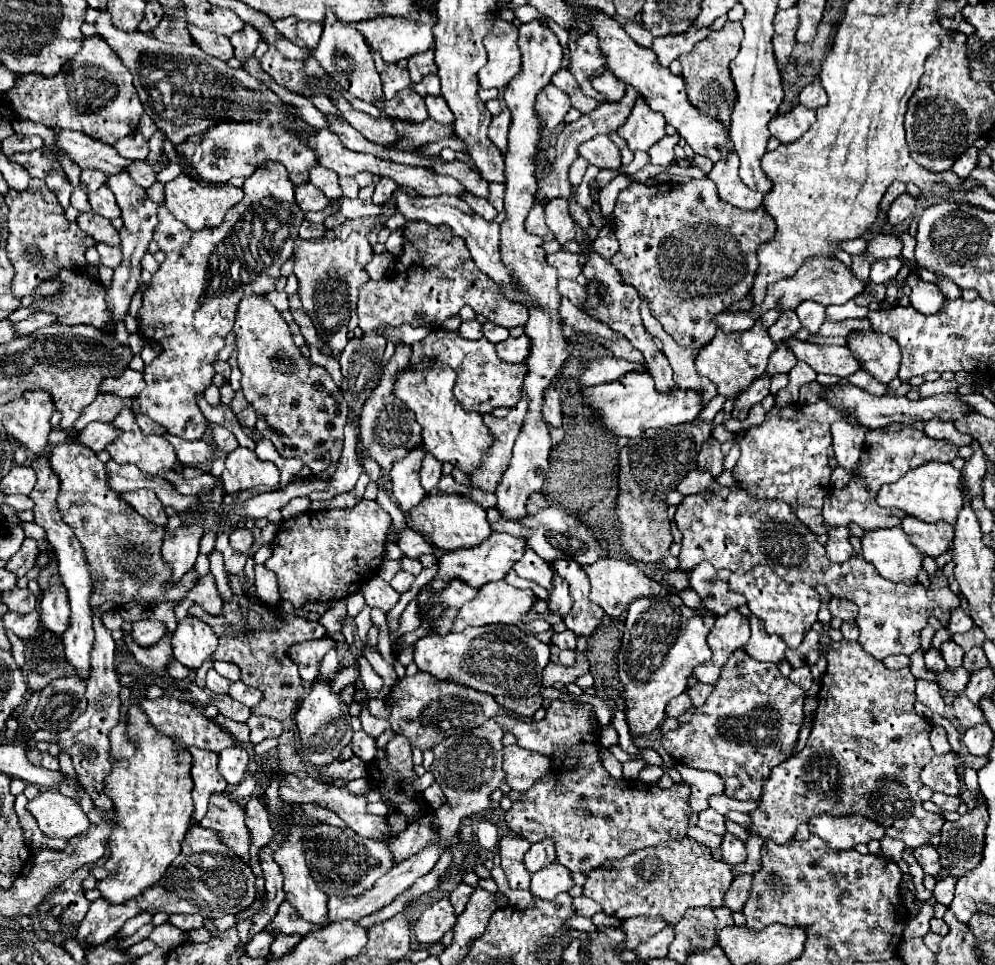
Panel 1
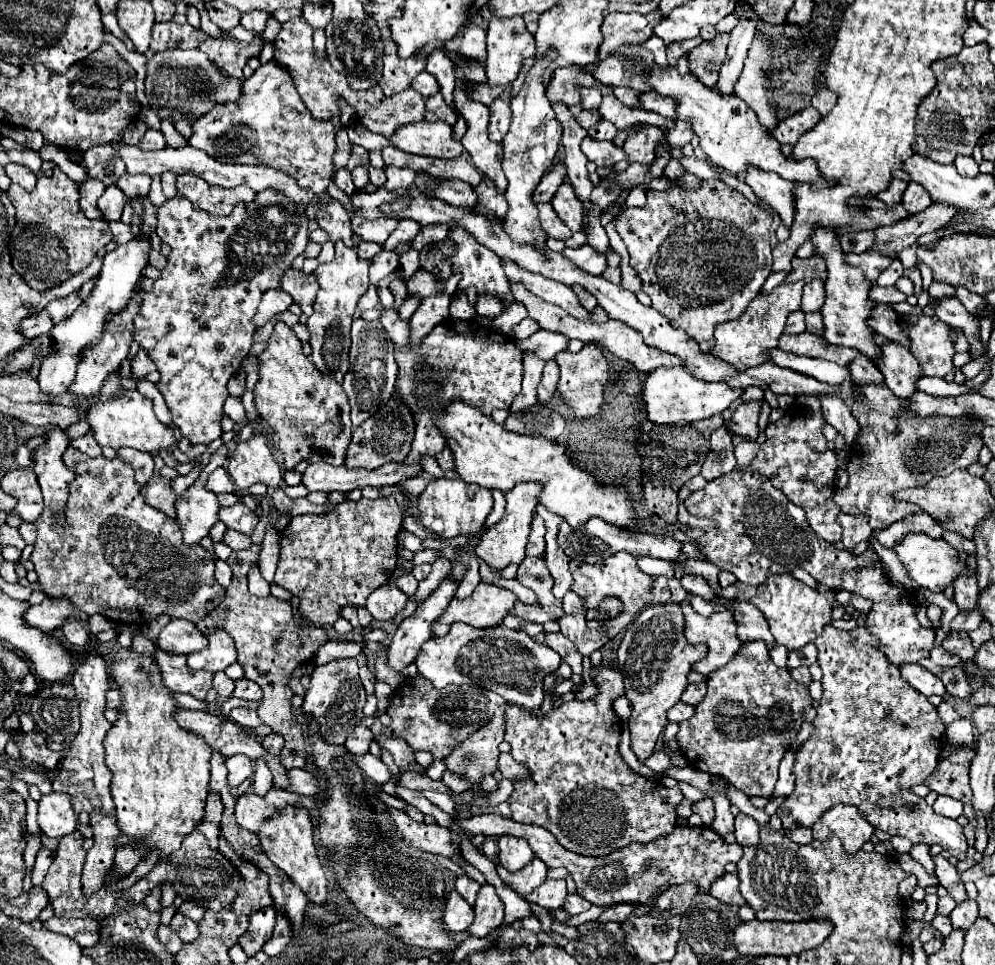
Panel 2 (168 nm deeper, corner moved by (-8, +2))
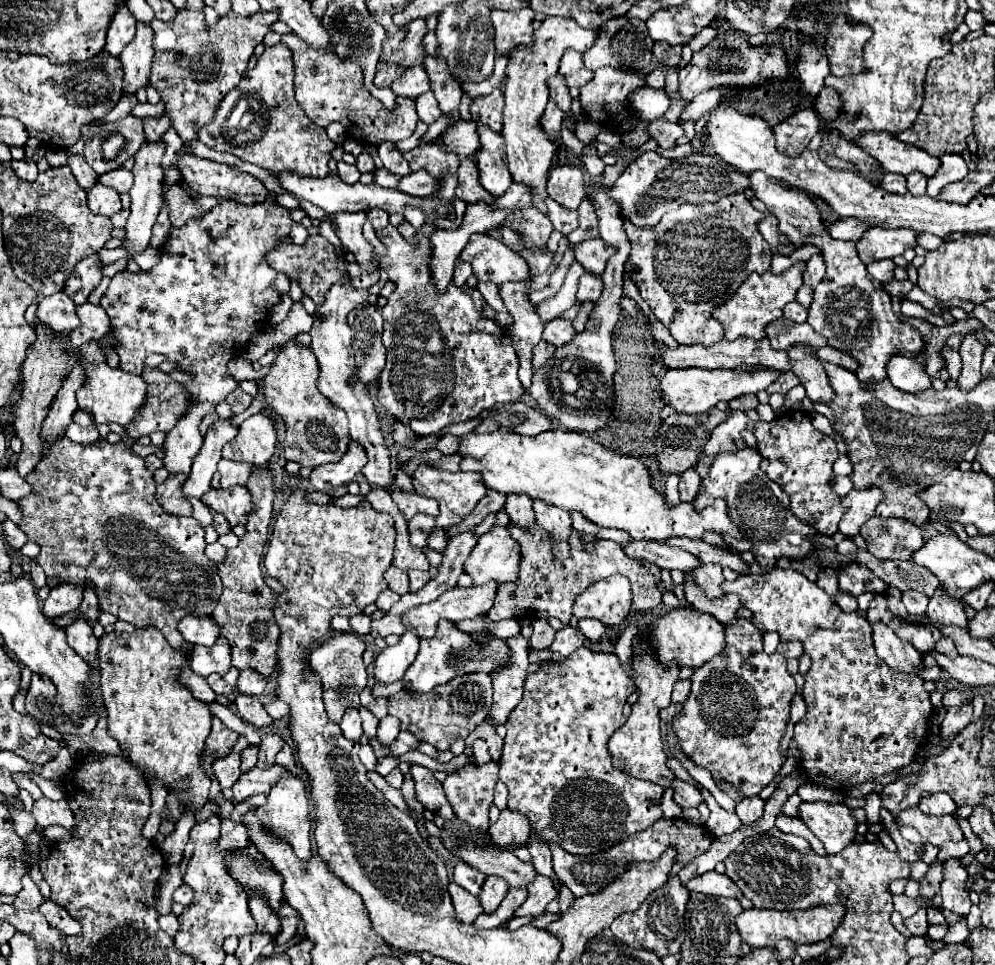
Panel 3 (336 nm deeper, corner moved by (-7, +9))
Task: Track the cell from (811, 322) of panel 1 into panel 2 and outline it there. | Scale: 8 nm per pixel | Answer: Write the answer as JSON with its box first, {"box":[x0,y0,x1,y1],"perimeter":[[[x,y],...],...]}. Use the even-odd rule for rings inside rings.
{"box":[801,279,825,313],"perimeter":[[[819,279],[807,283],[805,289],[803,289],[801,311],[805,311],[805,313],[809,313],[809,311],[819,311],[823,303],[825,303],[825,289],[823,289],[823,283],[821,283]]]}

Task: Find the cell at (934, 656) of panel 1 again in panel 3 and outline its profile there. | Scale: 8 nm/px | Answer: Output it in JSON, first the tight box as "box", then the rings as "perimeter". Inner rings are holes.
{"box":[934,636,958,658],"perimeter":[[[942,636],[942,638],[934,644],[934,652],[944,654],[944,656],[948,656],[948,658],[956,658],[956,656],[958,656],[954,642],[952,642],[950,638],[946,638],[946,636]]]}

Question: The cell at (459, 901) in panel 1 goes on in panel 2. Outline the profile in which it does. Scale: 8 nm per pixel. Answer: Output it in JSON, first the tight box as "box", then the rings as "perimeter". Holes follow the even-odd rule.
{"box":[455,877,481,905],"perimeter":[[[457,877],[457,881],[455,881],[455,889],[457,889],[457,893],[469,903],[469,905],[473,905],[475,903],[475,897],[477,897],[477,891],[481,889],[481,885],[477,883],[477,881],[473,881],[473,879],[469,879],[469,877]]]}

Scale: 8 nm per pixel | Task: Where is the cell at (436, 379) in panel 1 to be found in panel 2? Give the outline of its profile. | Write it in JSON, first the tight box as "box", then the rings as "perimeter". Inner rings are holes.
{"box":[437,401,641,529],"perimeter":[[[453,401],[447,407],[437,419],[437,427],[443,431],[455,457],[455,469],[467,485],[499,489],[505,493],[517,483],[537,481],[543,485],[537,501],[549,511],[565,517],[571,527],[583,527],[591,517],[601,517],[621,529],[639,529],[641,525],[627,489],[599,483],[591,473],[575,465],[573,457],[567,455],[567,447],[557,441],[505,431],[501,425],[493,423],[491,417],[461,401]]]}

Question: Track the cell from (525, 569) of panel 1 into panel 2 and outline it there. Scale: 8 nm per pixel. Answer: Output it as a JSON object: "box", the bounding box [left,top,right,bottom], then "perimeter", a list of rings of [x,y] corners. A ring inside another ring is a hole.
{"box":[527,513,545,557],"perimeter":[[[535,513],[535,519],[531,521],[531,533],[529,533],[529,541],[527,541],[527,555],[535,555],[535,557],[543,557],[545,551],[545,527],[543,527],[543,519],[539,519],[539,515]]]}

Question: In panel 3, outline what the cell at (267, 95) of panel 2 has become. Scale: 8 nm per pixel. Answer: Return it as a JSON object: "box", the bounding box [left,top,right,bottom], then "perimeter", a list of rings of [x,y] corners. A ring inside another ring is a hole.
{"box":[198,44,334,176],"perimeter":[[[276,44],[266,48],[264,54],[258,58],[252,70],[246,70],[238,88],[228,92],[224,100],[218,104],[214,118],[210,124],[198,130],[198,140],[218,152],[230,152],[244,162],[262,166],[272,172],[280,170],[294,170],[302,176],[328,176],[328,160],[334,150],[334,142],[326,136],[326,130],[316,126],[298,106],[294,98],[294,66],[292,66],[292,52],[286,44]]]}

